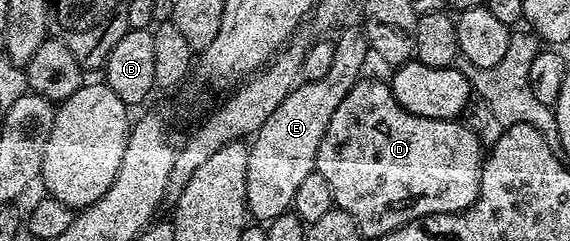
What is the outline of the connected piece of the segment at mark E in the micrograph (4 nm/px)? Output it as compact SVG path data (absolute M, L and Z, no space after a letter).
M360 25L348 26L340 31L342 34L333 42L335 61L323 80L298 84L287 100L283 100L283 104L279 104L279 108L275 108L275 112L263 120L248 143L245 208L252 217L254 214L258 218L254 218L258 223L268 224L292 207L299 184L303 184L303 180L316 171L317 149L323 140L323 132L327 132L327 124L331 124L331 116L335 116L335 108L343 104L343 96L347 96L347 92L351 92L353 85L363 77L361 69L365 61L371 58L369 41Z

